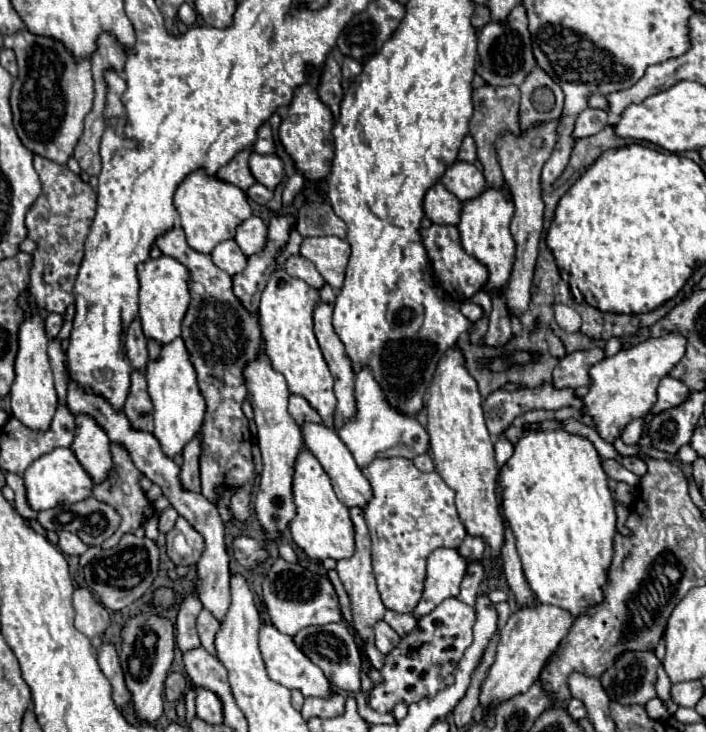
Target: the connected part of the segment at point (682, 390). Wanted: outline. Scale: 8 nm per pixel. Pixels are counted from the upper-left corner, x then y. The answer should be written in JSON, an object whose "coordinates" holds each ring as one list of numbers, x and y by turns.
{"coordinates":[[669,375,663,377,657,389,657,403,653,405,651,413,661,413,661,411,673,408,673,405,679,405,681,401,685,401,685,393,689,393,685,383]]}

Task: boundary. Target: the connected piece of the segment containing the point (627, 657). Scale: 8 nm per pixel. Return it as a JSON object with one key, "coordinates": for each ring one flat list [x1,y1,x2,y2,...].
{"coordinates":[[655,649,625,651,601,675,601,683,613,701,623,705,645,705,657,695,655,683,659,665,661,659,655,655]]}

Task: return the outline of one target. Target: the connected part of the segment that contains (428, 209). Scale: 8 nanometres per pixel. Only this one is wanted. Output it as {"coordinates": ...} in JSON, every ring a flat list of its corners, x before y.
{"coordinates":[[435,183,423,201,425,215,431,219,431,223,437,225,457,225,461,215,461,203,459,199,445,189,443,183]]}

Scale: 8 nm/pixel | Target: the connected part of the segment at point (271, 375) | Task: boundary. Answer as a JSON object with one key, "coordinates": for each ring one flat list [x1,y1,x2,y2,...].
{"coordinates":[[261,341,259,353,255,359,247,361,243,369,245,385,247,385,247,399,255,413,257,423,257,445,261,449,263,457,263,473,259,481,259,491,255,495,255,511,259,517,261,527,265,529,269,539,277,539,283,535,283,531,289,527,289,521,293,519,293,493,291,493,291,477,293,477,293,461,299,453,299,447,303,445,301,429,297,427,295,419,289,415,289,389,285,383,285,377,277,373,271,367,271,361,265,353,265,341]]}

